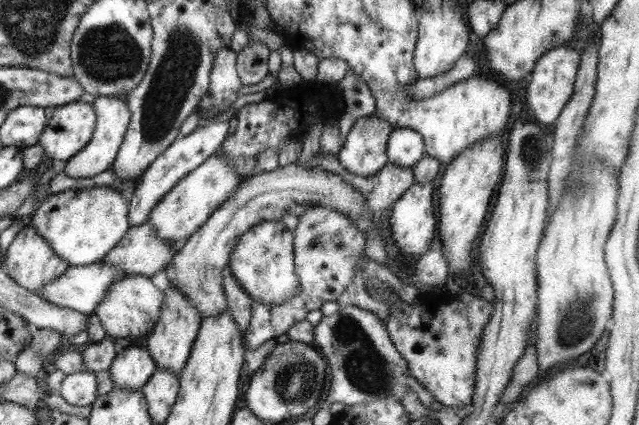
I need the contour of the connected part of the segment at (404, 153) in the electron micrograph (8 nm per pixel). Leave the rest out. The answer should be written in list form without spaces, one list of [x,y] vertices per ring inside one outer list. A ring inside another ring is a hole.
[[[395,128],[386,144],[386,157],[391,165],[411,170],[425,155],[420,134],[409,128]]]

